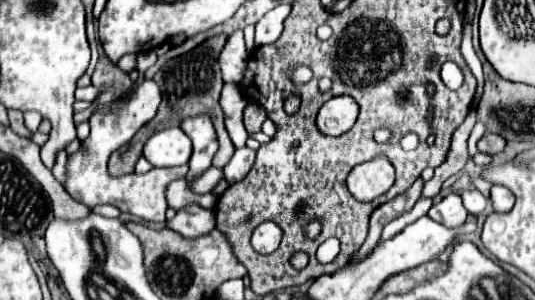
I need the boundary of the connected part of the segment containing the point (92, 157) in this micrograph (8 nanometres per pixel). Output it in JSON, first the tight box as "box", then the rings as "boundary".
{"box":[63,80,189,222],"boundary":[[[145,80],[127,100],[115,100],[109,110],[97,112],[89,118],[91,134],[83,140],[83,148],[69,156],[67,160],[67,178],[63,188],[71,198],[77,202],[83,202],[89,208],[95,208],[97,204],[113,204],[121,212],[129,212],[133,216],[139,216],[149,222],[165,222],[167,212],[167,200],[165,190],[173,180],[185,178],[189,171],[189,165],[169,166],[167,168],[152,168],[145,174],[127,174],[127,176],[111,176],[107,170],[109,156],[125,146],[137,130],[155,118],[157,108],[161,104],[161,90],[153,80]]]}

